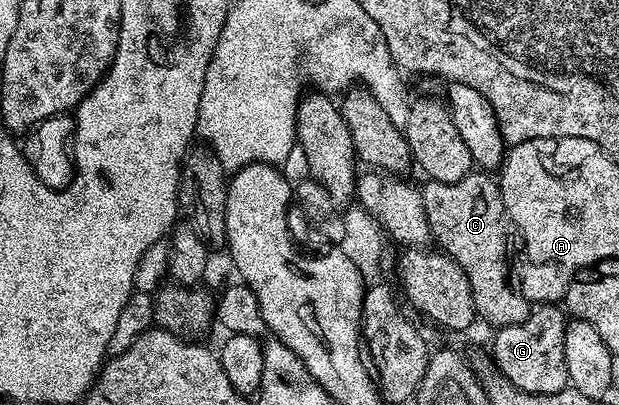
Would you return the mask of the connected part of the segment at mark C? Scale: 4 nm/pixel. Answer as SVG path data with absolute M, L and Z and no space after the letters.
M471 172L463 180L458 182L434 182L432 180L426 181L424 185L420 187L421 199L423 200L423 208L425 209L425 219L429 225L432 237L437 238L436 245L443 248L444 253L448 254L450 258L454 258L459 264L459 268L463 268L463 272L467 276L467 284L471 284L471 296L473 297L473 303L477 309L477 318L480 321L490 322L493 328L500 328L503 326L510 326L511 324L519 324L523 320L527 320L529 315L531 304L525 299L525 295L521 293L520 289L509 279L509 230L511 234L511 223L509 221L509 213L505 211L505 205L501 199L501 188L496 181L493 182L488 173L485 172Z

